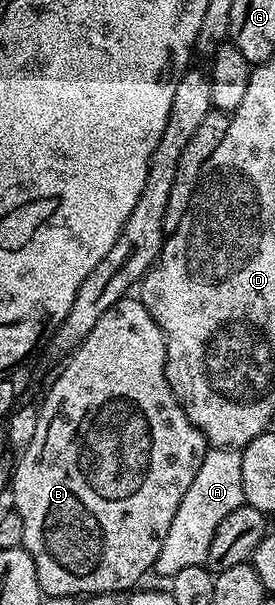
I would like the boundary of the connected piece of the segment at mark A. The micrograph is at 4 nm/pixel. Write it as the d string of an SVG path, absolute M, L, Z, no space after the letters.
M208 448L205 459L201 459L201 468L193 483L189 483L189 491L181 498L181 507L177 507L177 515L173 515L173 523L165 535L165 543L161 543L161 555L157 555L154 572L160 573L163 579L177 575L184 567L206 565L209 555L209 543L213 543L213 534L225 515L237 511L245 502L241 487L241 452L237 449Z

